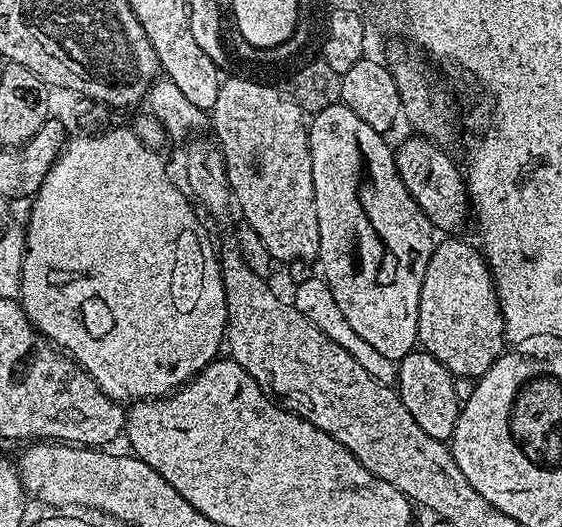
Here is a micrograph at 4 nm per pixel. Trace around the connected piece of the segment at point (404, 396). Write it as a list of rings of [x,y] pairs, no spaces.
[[[425,350],[409,352],[404,359],[397,361],[398,378],[396,391],[398,397],[404,402],[408,414],[416,418],[416,426],[428,434],[428,438],[436,438],[443,442],[449,441],[454,435],[454,427],[458,421],[460,411],[460,396],[455,377],[450,375],[448,369]]]

